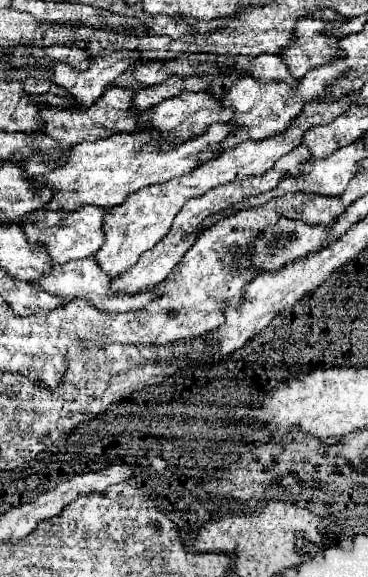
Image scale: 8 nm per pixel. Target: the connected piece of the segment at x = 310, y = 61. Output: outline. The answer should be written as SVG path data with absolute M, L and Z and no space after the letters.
M300 19L296 23L296 39L286 53L280 53L288 61L288 69L296 79L304 77L306 71L332 63L334 59L344 57L344 51L338 45L340 37L330 35L328 25L320 19Z

